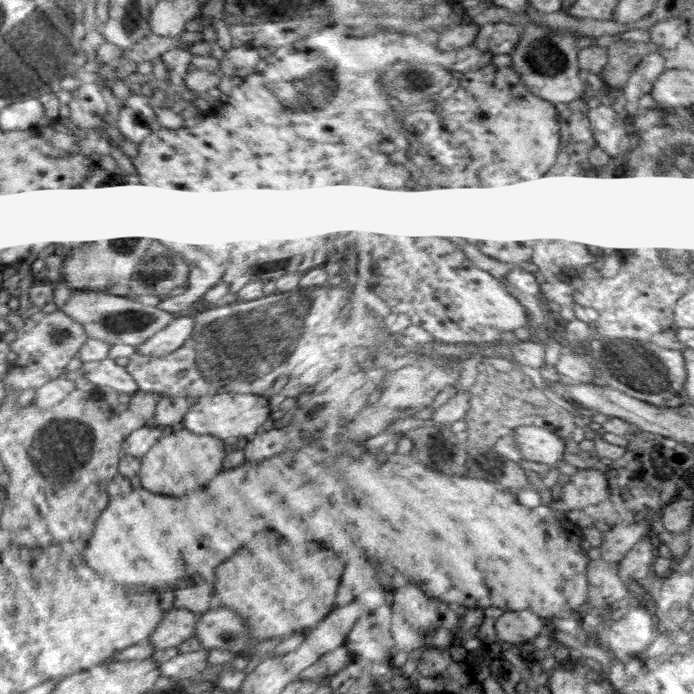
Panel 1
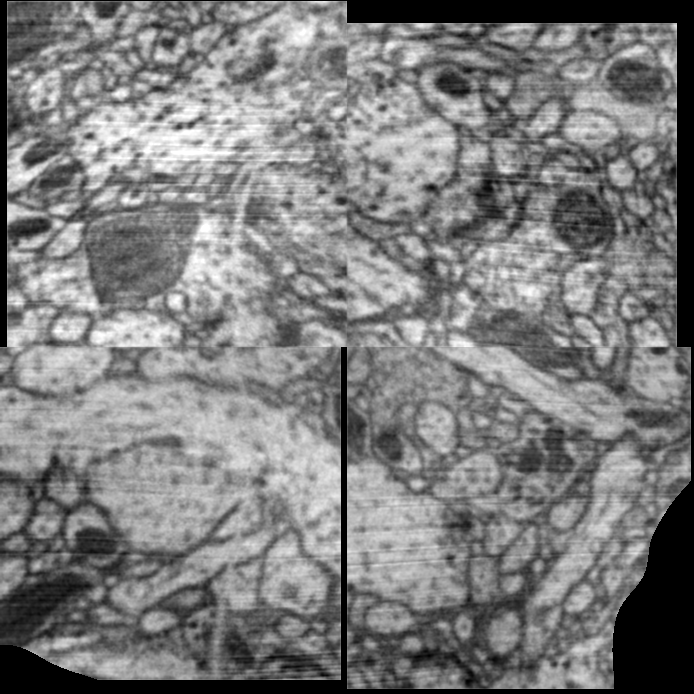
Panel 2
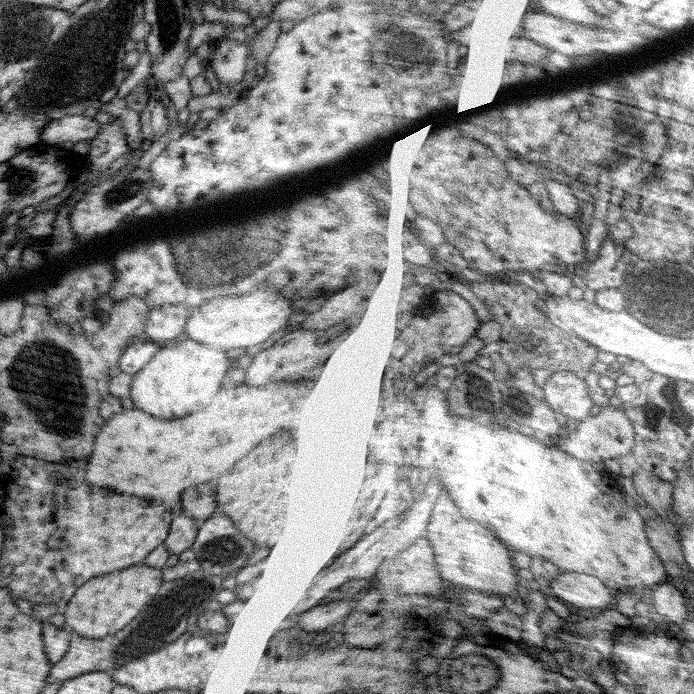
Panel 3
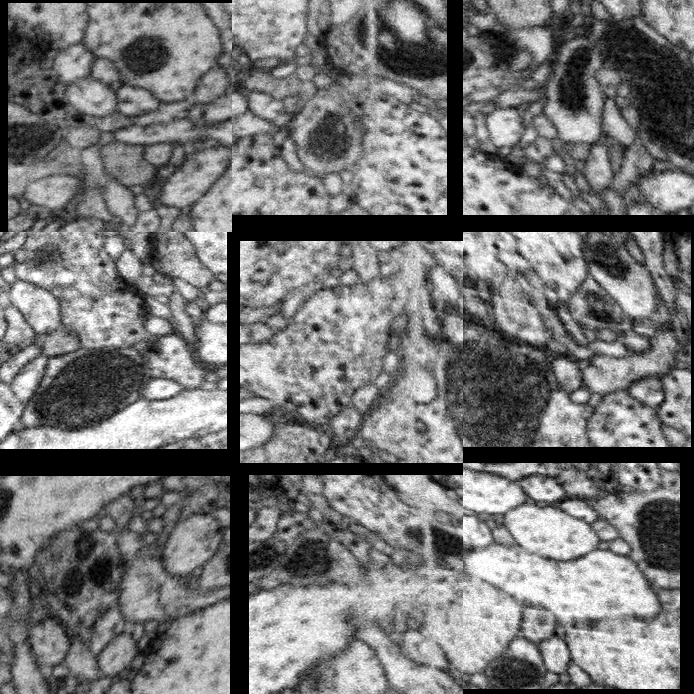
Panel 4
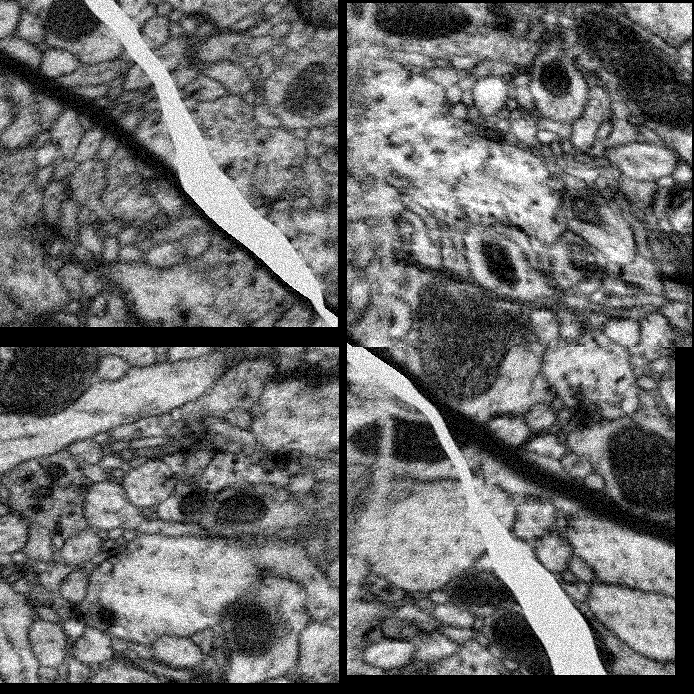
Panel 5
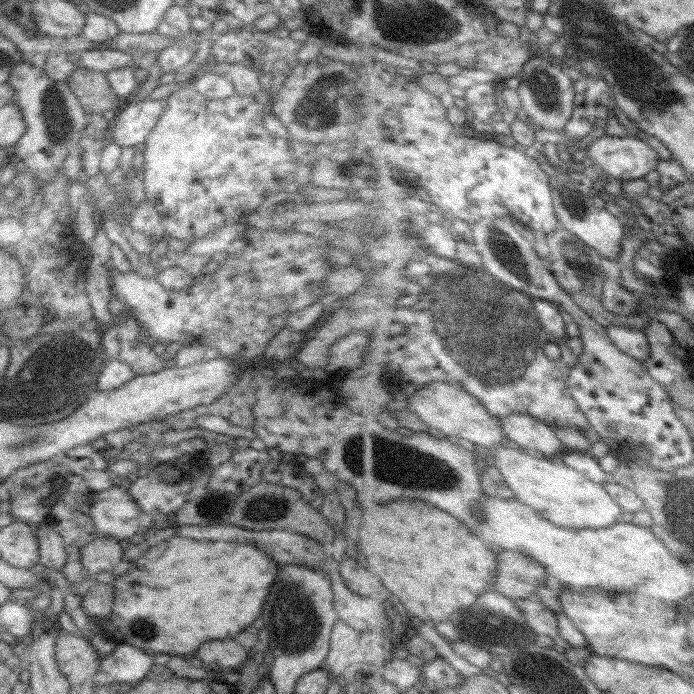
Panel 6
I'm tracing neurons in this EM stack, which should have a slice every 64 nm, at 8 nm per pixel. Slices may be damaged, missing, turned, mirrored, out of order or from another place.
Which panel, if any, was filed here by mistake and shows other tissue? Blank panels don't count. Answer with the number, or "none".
none

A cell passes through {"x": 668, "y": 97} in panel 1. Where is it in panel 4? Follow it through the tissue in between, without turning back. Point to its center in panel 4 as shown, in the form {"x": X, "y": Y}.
{"x": 53, "y": 192}

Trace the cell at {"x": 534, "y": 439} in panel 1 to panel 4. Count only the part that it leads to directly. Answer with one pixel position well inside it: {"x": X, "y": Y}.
{"x": 192, "y": 544}

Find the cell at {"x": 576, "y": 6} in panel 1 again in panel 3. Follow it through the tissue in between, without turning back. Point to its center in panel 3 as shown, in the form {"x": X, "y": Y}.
{"x": 672, "y": 13}

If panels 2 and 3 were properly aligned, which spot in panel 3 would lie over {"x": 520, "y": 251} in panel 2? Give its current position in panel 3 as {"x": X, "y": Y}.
{"x": 667, "y": 188}

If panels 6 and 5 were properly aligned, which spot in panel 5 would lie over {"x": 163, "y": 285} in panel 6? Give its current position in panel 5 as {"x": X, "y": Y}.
{"x": 151, "y": 262}

